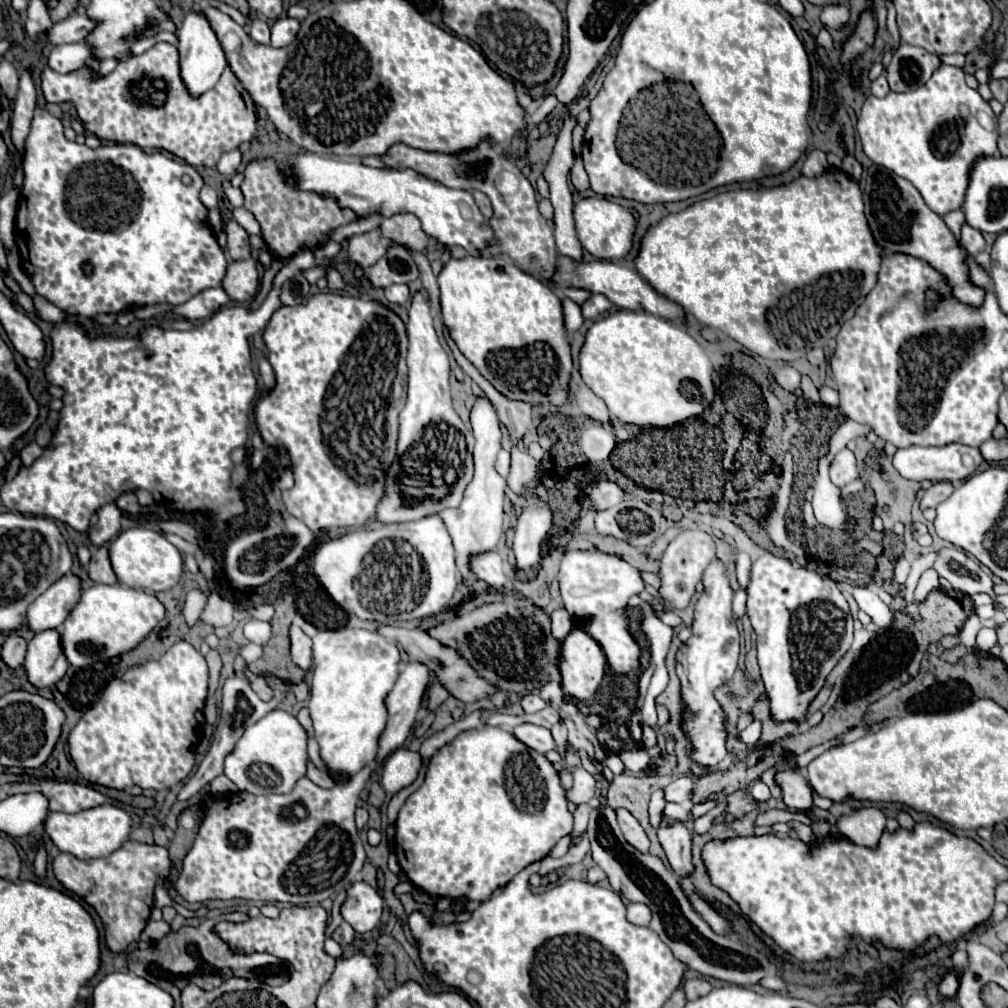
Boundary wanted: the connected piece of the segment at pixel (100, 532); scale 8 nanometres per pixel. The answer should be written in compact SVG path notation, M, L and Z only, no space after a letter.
M105 504L103 508L97 510L99 514L99 522L95 526L89 528L89 542L99 548L103 544L107 544L113 536L119 534L121 528L121 510L115 504Z

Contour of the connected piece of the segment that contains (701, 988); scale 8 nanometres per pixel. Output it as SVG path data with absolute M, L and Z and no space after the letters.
M689 978L683 982L683 990L685 990L687 1000L697 1000L711 992L711 984L703 978Z

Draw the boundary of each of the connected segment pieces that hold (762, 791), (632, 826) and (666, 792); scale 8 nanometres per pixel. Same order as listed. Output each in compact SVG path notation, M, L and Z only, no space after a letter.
M755 780L755 782L753 782L751 794L753 794L753 798L755 798L757 802L767 802L767 800L771 798L771 792L769 792L769 788L767 788L763 782L759 782L759 780Z
M617 810L617 820L619 820L619 826L621 826L621 832L623 832L625 840L635 850L647 854L649 852L649 838L647 838L645 830L639 826L639 822L627 810Z
M677 778L667 788L663 788L663 798L665 802L685 802L689 800L691 790L693 790L691 778Z

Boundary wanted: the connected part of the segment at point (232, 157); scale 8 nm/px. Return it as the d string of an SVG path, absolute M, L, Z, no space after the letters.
M239 148L224 153L219 162L217 162L217 170L225 176L233 176L237 172L237 166L241 164L241 152Z

